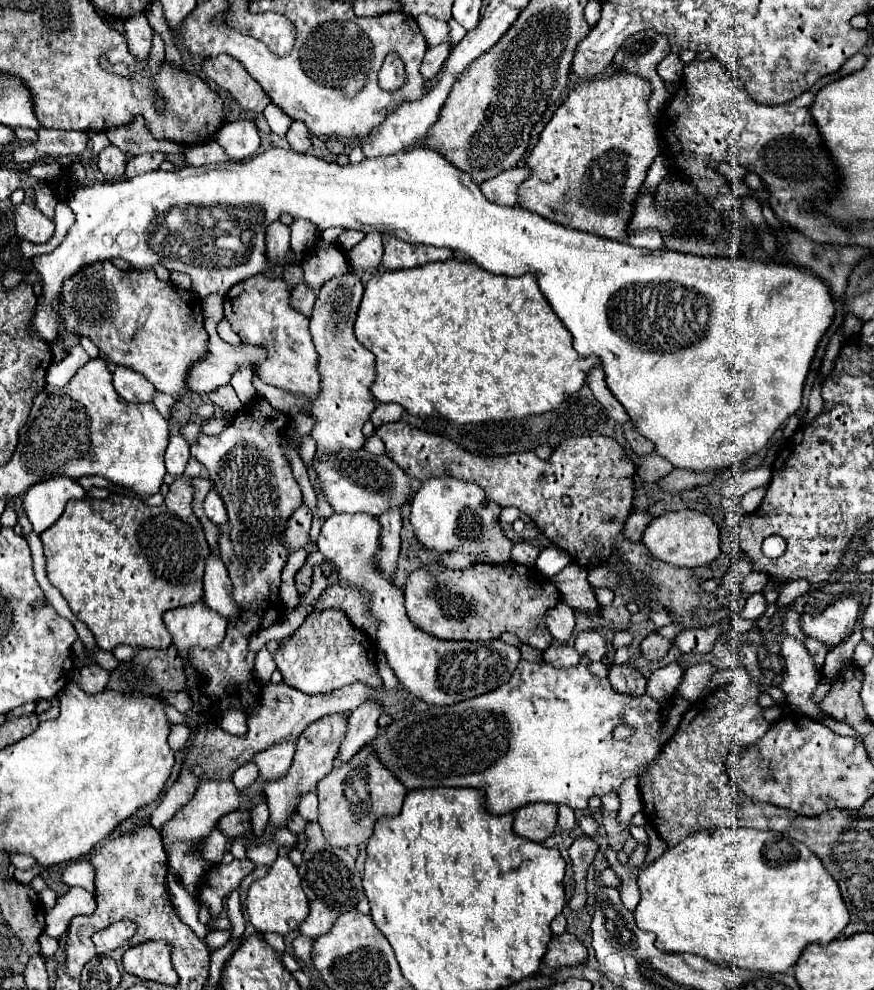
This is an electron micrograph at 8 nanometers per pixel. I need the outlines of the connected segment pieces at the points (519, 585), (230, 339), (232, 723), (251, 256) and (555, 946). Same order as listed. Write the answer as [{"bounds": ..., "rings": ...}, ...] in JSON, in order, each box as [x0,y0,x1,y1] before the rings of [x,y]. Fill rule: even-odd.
[{"bounds":[404,562,560,652],"rings":[[[432,562],[410,574],[404,586],[404,596],[408,618],[414,622],[414,626],[440,640],[492,640],[500,638],[502,632],[510,632],[516,634],[524,644],[542,652],[552,644],[552,634],[548,632],[544,622],[546,612],[560,602],[560,594],[548,576],[532,566],[522,566],[516,562],[510,562],[506,566],[476,564],[464,570],[446,570],[444,566]]]},{"bounds":[218,320,240,344],"rings":[[[222,320],[220,324],[218,324],[218,336],[224,340],[224,342],[228,342],[228,344],[240,344],[240,338],[232,332],[232,328],[230,328],[230,324],[226,324],[226,320]]]},{"bounds":[218,710,247,736],"rings":[[[228,710],[222,714],[222,718],[218,720],[218,726],[234,736],[244,736],[247,731],[247,717],[238,712],[238,710]]]},{"bounds":[30,148,834,472],"rings":[[[272,148],[248,162],[200,168],[186,166],[174,172],[154,170],[120,182],[94,182],[76,188],[68,206],[76,220],[64,240],[50,254],[30,258],[44,286],[32,330],[48,344],[58,336],[60,320],[54,306],[62,282],[82,266],[106,258],[122,258],[134,268],[144,270],[162,262],[168,270],[188,272],[194,282],[194,292],[200,298],[212,292],[224,296],[234,284],[268,270],[264,244],[266,226],[288,212],[294,218],[320,224],[320,230],[330,226],[362,232],[376,230],[410,244],[460,250],[466,258],[492,274],[534,274],[552,310],[572,332],[574,350],[580,356],[594,354],[600,358],[608,388],[624,406],[636,430],[654,442],[656,454],[664,456],[672,466],[694,472],[740,466],[748,456],[768,444],[786,418],[800,410],[802,384],[808,376],[810,362],[822,334],[834,318],[826,284],[804,268],[754,258],[702,258],[672,250],[648,252],[626,242],[564,228],[520,206],[504,208],[492,204],[484,198],[480,186],[472,182],[470,174],[454,168],[444,156],[430,148],[364,158],[360,164],[346,166],[286,148]],[[172,208],[196,208],[196,226],[198,232],[206,232],[206,238],[184,238],[172,232],[166,222]]]},{"bounds":[544,932,588,968],"rings":[[[564,932],[560,936],[554,936],[552,942],[548,944],[548,952],[544,956],[544,964],[552,968],[562,968],[562,966],[580,966],[588,958],[586,946],[570,932]]]}]

